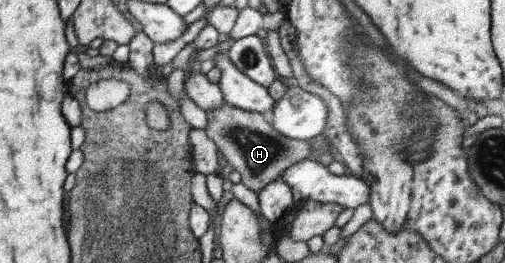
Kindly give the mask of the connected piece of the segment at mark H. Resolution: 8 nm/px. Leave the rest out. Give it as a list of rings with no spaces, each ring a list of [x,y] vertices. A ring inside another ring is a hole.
[[[226,103],[205,111],[205,135],[217,148],[226,169],[233,169],[240,175],[240,182],[259,193],[266,183],[277,178],[283,170],[299,161],[309,160],[311,145],[308,140],[291,139],[273,130],[268,114],[243,111]]]

